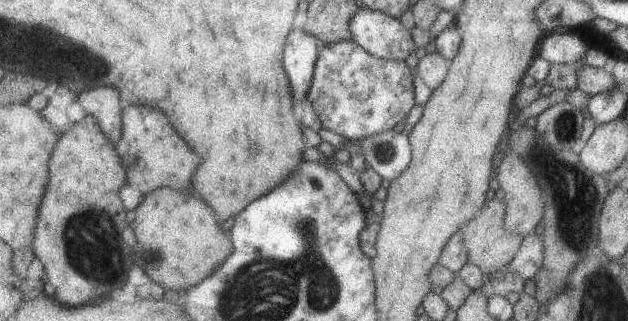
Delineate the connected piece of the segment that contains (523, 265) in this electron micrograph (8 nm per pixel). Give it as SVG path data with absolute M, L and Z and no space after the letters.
M531 232L522 240L521 247L515 253L515 258L509 263L508 268L509 271L521 275L524 280L533 280L541 267L543 259L542 237L535 232Z

